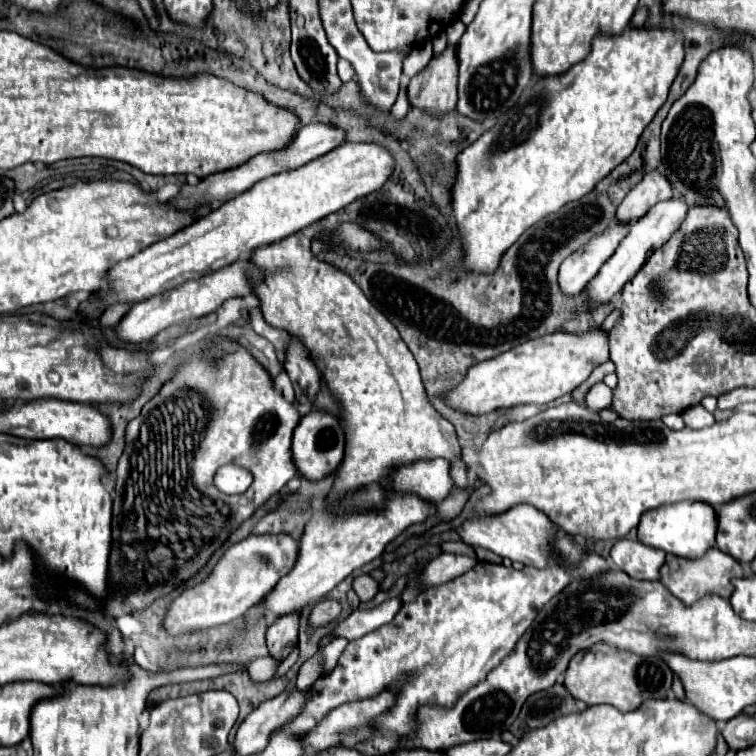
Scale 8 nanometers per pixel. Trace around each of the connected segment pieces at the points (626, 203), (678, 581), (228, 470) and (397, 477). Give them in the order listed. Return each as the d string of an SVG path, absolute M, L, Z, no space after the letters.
M652 170L644 174L644 178L634 186L634 190L628 192L628 196L622 200L616 212L616 222L630 224L642 218L654 204L668 198L672 198L672 188L668 178L664 178L660 170Z
M710 548L702 558L698 560L686 560L686 558L678 558L678 556L672 556L668 554L666 556L666 562L660 570L662 574L662 584L678 598L682 600L684 604L694 604L696 600L700 600L702 596L706 594L716 594L716 596L722 596L722 598L730 598L734 586L732 586L732 578L742 578L744 572L742 572L742 564L736 562L734 558L730 558L728 554L716 550L716 548Z
M228 464L216 472L214 482L216 482L218 490L224 494L242 494L252 484L252 474L248 470L244 470L242 466Z
M444 458L402 466L392 474L392 486L396 492L414 492L430 502L442 502L454 488L448 460Z

